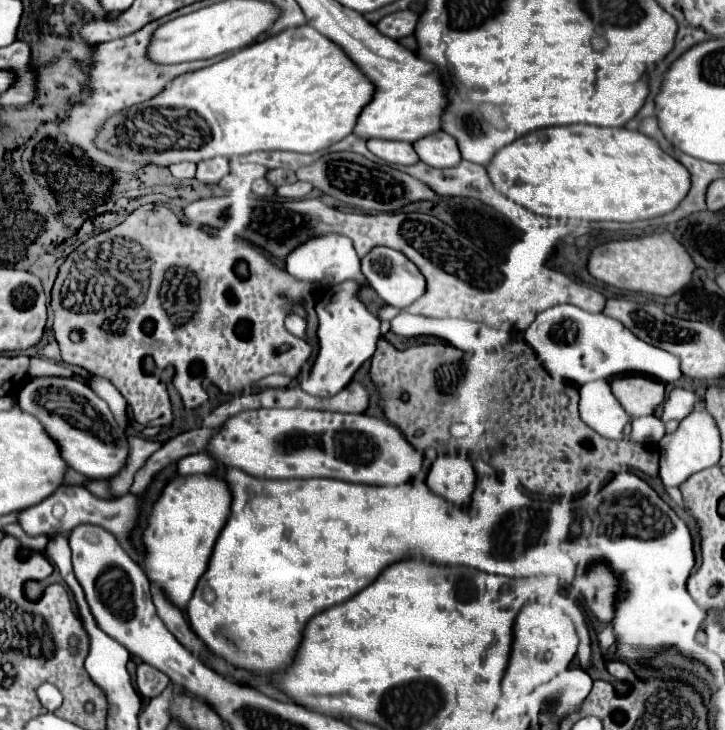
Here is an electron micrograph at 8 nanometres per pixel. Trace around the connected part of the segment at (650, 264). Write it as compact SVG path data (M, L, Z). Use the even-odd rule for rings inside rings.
M652 234L644 238L632 240L614 240L600 244L592 250L588 260L590 274L610 286L642 292L642 294L656 294L656 296L672 296L682 292L690 282L696 270L696 264L688 250L674 238L674 234Z

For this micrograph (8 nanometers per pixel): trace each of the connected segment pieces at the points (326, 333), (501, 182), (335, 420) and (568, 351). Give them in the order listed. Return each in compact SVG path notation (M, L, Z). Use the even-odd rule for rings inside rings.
M346 280L332 288L322 302L318 302L316 312L320 318L318 338L320 352L312 366L308 380L302 382L304 390L312 396L334 396L338 394L354 376L354 372L374 354L376 342L380 338L380 320L366 310L362 300L358 298L360 284L354 280Z
M588 124L552 126L534 130L514 144L496 152L488 166L492 182L504 196L548 218L578 218L578 220L614 220L636 222L672 212L690 190L690 172L672 156L668 156L656 140L628 128L600 128Z
M272 408L242 412L228 420L206 448L218 462L236 466L256 478L336 478L344 482L396 486L412 480L422 470L422 452L418 452L404 434L390 422L368 414L340 414L302 408Z
M558 304L542 310L524 332L524 338L556 380L572 382L576 386L582 386L588 380L614 378L630 372L646 374L660 382L676 382L682 376L680 362L670 352L642 342L618 320L580 310L572 304Z

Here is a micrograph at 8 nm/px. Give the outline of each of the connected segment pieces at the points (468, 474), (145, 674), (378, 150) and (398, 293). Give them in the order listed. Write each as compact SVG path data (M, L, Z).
M442 454L432 462L426 484L444 500L454 502L456 506L464 506L470 502L470 496L474 492L476 472L468 456Z
M140 664L136 686L144 698L154 698L166 688L166 676L150 676L150 664Z
M368 140L368 148L382 160L392 162L392 164L416 164L420 158L410 142L400 142L400 140Z
M372 248L364 258L362 258L362 274L370 282L370 286L376 290L376 294L390 306L398 309L405 309L414 300L418 300L426 292L426 278L422 272L416 268L414 262L410 262L402 252L392 250L392 248Z

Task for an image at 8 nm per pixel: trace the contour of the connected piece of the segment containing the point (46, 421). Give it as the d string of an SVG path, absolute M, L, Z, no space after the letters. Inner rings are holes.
M32 378L18 394L20 408L32 412L48 434L60 444L68 466L94 480L110 480L128 460L128 434L110 412L108 404L80 378Z

